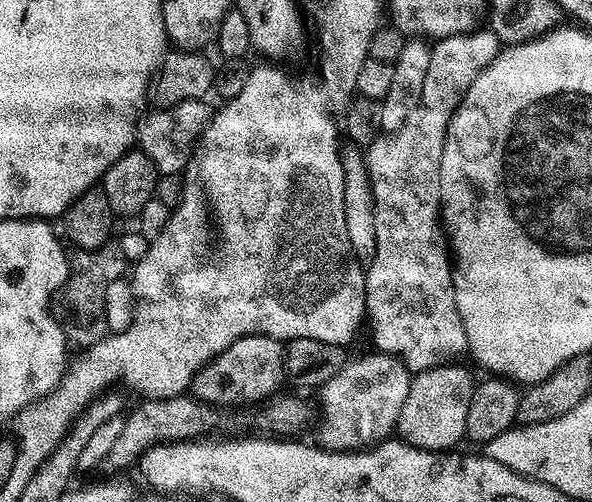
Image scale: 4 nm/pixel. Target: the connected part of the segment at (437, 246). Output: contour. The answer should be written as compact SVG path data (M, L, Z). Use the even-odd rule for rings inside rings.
M478 28L470 30L467 34L456 34L447 36L432 43L433 52L431 54L431 68L427 70L427 81L423 84L423 96L421 103L413 109L411 116L398 130L390 130L378 134L371 145L364 151L363 161L365 171L369 174L369 187L373 193L373 207L375 208L375 256L372 262L368 263L365 275L365 309L367 320L373 324L373 338L377 344L376 349L382 354L392 354L399 359L411 372L419 370L430 370L436 366L447 366L458 361L457 358L462 353L468 351L469 341L467 332L463 328L463 320L459 316L459 308L455 304L455 288L453 287L453 266L451 265L451 247L447 241L447 235L443 229L441 220L441 189L439 188L439 160L443 160L443 144L447 136L447 128L451 124L451 116L461 107L461 101L467 96L467 88L475 84L475 80L495 60L495 56L500 54L503 43L495 36L495 32L488 28Z

